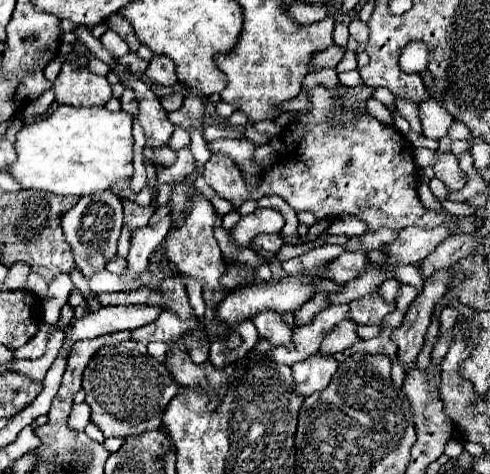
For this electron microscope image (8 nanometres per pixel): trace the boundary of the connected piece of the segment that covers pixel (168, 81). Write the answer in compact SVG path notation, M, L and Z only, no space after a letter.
M154 55L154 59L150 61L148 69L146 69L146 77L158 85L166 85L166 87L172 87L178 83L176 79L176 71L174 71L174 63L164 57L164 55Z

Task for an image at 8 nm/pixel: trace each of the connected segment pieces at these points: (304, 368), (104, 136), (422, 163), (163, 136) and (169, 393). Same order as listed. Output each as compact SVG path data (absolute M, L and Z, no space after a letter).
M312 355L310 359L292 365L292 375L294 375L294 391L300 397L308 397L316 391L322 391L328 387L338 363L330 355Z
M58 107L50 117L36 119L32 125L24 125L18 133L16 151L18 161L10 173L20 181L24 189L40 189L56 195L92 195L108 191L116 181L130 181L134 175L132 167L132 115L126 111L108 111L104 107Z
M417 148L414 151L415 162L418 168L422 169L435 163L435 153L426 148Z
M118 65L116 73L126 79L126 83L136 91L136 101L138 101L138 121L142 125L142 131L146 135L146 147L150 149L160 149L168 147L170 137L174 133L174 125L168 119L168 113L160 105L158 97L150 91L150 87L138 77L130 75L126 67Z
M126 341L120 347L112 347L112 355L102 351L94 355L94 359L84 371L84 391L86 391L86 403L92 407L92 421L100 427L104 437L130 437L162 427L162 415L172 397L178 393L178 387L172 383L168 369L148 355L146 345Z

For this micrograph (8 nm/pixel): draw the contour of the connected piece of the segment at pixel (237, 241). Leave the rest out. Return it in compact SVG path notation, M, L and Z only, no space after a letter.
M256 209L254 213L242 217L230 231L230 239L236 247L250 247L252 239L260 233L280 233L284 227L284 217L274 209Z

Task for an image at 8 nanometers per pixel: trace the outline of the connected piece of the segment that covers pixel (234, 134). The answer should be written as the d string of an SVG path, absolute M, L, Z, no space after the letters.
M206 126L203 130L203 136L206 141L212 142L220 138L243 139L244 132L240 132L233 127Z

